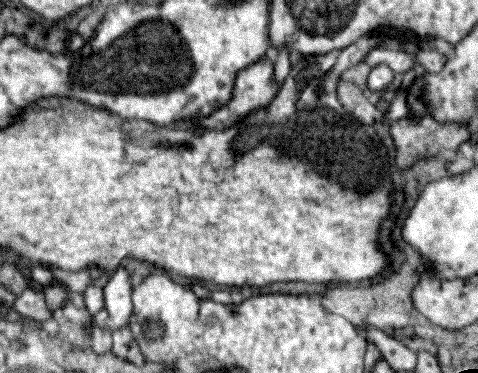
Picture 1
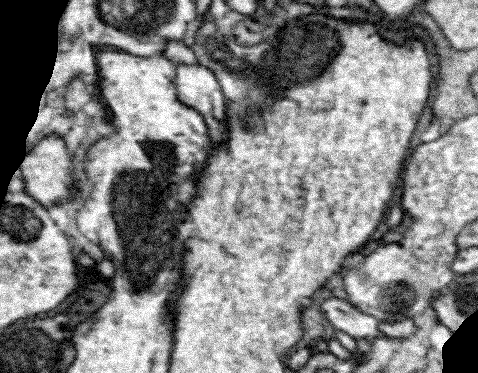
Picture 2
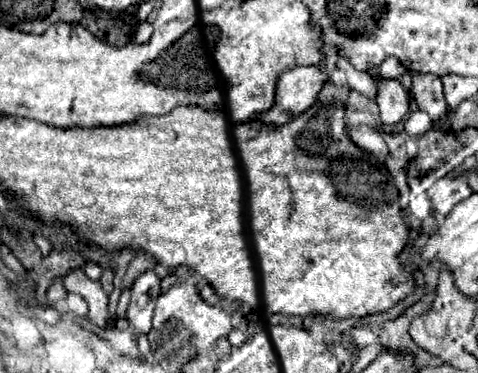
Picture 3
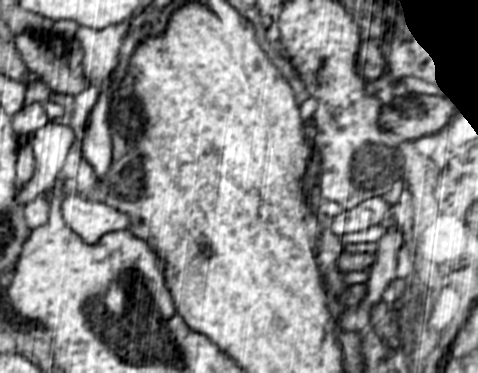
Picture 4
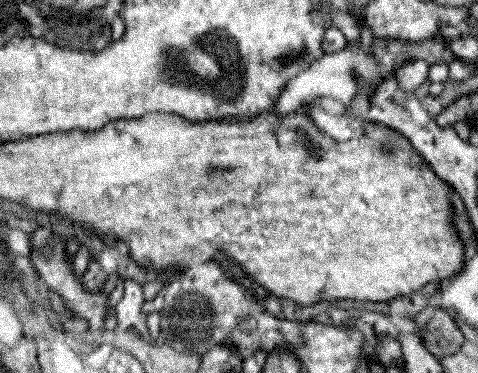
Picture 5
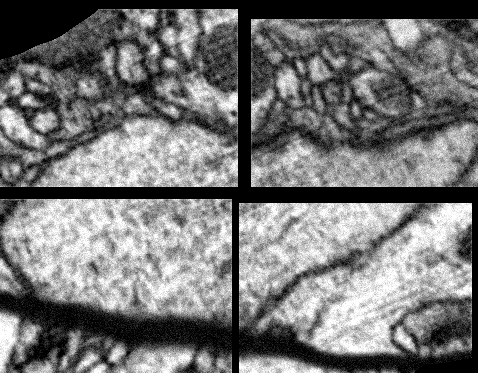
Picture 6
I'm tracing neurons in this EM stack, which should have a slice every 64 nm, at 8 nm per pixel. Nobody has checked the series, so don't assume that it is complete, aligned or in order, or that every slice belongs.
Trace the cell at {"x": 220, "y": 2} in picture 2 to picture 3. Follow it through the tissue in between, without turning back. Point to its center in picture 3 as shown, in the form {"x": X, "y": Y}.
{"x": 357, "y": 79}

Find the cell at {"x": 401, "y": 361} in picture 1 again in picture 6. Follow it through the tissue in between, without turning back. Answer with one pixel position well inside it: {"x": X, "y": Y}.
{"x": 12, "y": 120}

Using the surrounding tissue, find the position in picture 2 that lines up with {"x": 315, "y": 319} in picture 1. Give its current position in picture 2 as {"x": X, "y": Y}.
{"x": 448, "y": 146}

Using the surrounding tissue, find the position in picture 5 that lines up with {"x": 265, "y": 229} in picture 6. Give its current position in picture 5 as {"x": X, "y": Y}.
{"x": 199, "y": 178}

